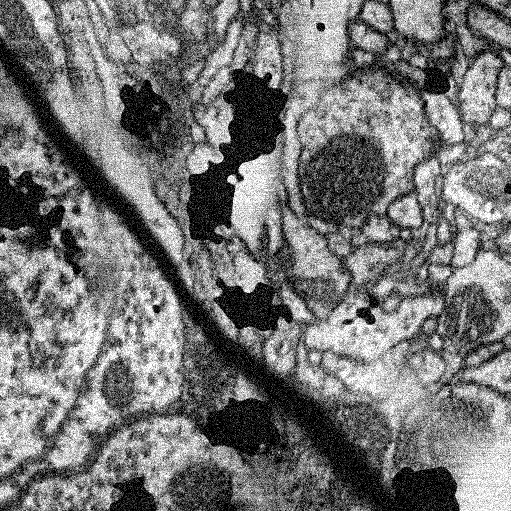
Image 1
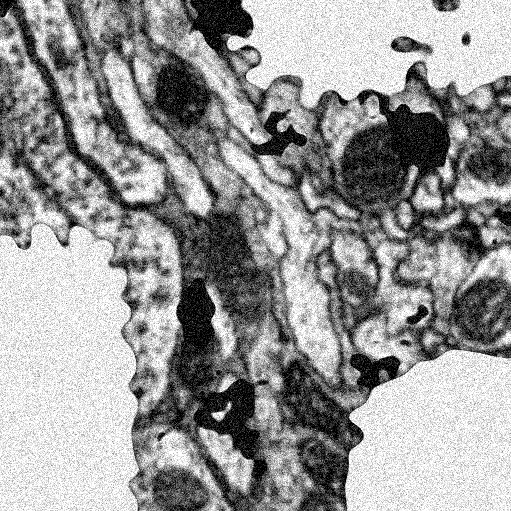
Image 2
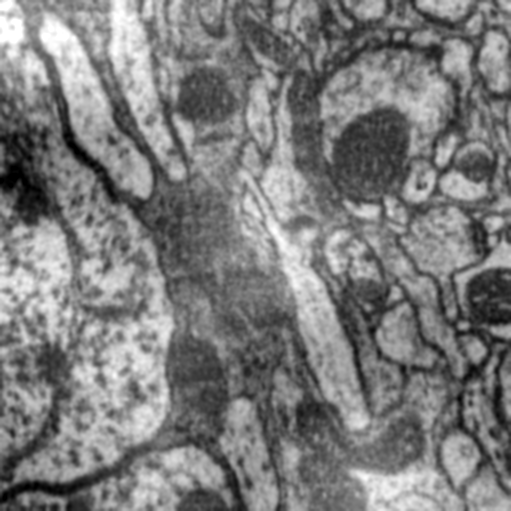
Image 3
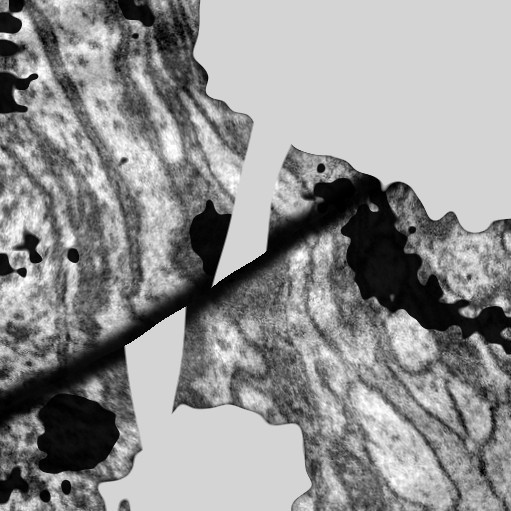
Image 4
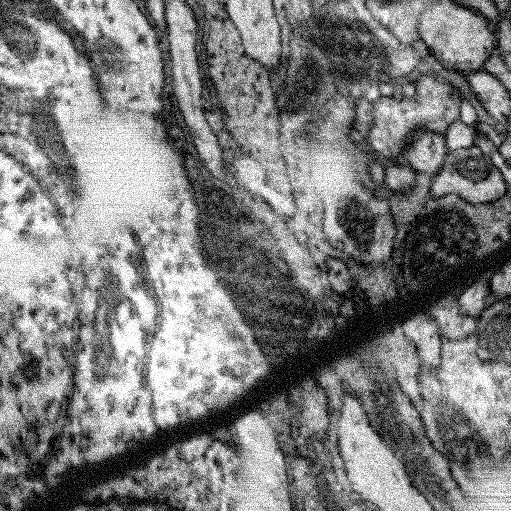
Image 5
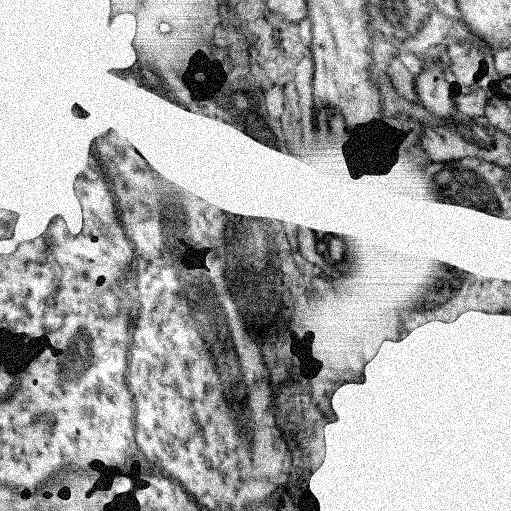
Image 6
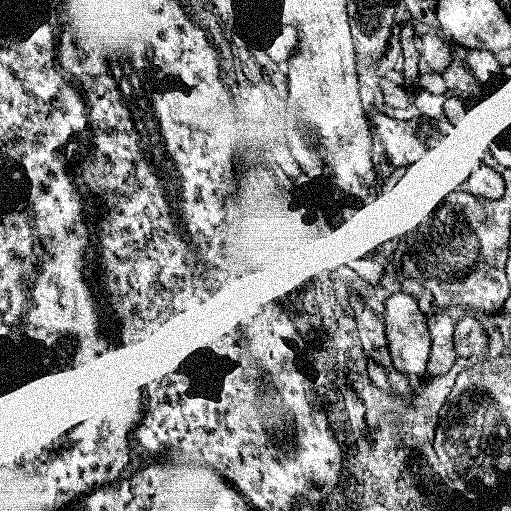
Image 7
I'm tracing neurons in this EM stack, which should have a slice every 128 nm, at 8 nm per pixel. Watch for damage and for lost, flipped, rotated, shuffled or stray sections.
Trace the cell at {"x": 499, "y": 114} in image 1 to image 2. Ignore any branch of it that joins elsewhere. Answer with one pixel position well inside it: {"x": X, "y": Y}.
{"x": 509, "y": 98}

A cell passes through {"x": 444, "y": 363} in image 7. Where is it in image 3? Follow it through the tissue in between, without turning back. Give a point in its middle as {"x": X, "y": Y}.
{"x": 397, "y": 337}

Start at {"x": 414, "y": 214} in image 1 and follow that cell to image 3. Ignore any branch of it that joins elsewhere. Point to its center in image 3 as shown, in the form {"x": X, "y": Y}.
{"x": 422, "y": 179}

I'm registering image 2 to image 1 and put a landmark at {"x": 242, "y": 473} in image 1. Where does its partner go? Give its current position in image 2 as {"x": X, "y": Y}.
{"x": 206, "y": 482}

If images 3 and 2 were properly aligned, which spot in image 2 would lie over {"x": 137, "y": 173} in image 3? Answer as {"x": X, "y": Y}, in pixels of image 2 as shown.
{"x": 144, "y": 168}

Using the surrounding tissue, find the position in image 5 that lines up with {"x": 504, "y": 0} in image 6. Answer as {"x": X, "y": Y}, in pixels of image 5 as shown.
{"x": 475, "y": 26}

